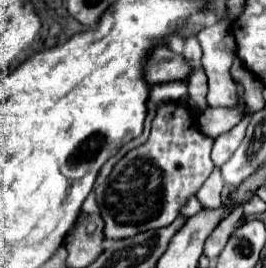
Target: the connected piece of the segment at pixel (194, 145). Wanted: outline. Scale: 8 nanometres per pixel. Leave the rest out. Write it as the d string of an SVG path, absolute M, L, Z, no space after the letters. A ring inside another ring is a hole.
M179 102L161 104L153 120L149 140L127 152L113 168L109 182L95 188L97 206L105 220L107 238L131 238L139 232L157 230L171 224L187 198L195 194L213 172L209 158L213 140L201 134L189 110Z

